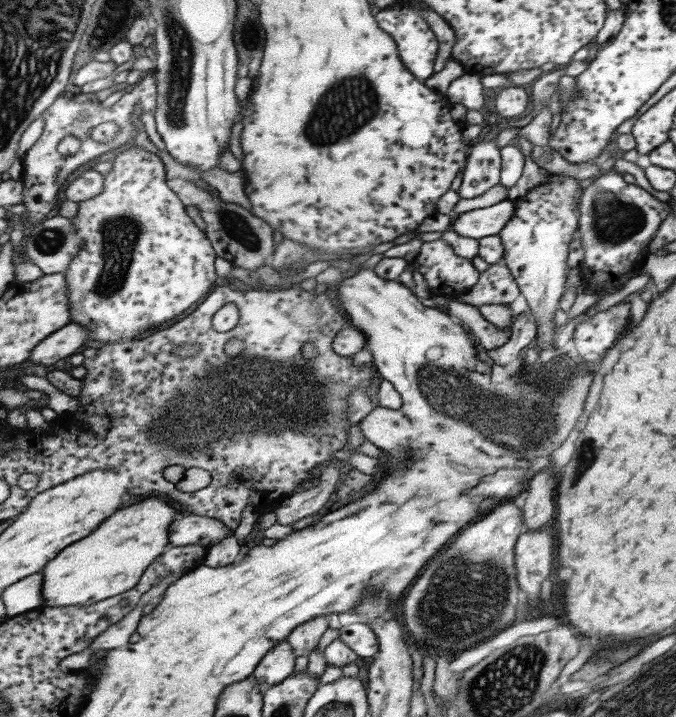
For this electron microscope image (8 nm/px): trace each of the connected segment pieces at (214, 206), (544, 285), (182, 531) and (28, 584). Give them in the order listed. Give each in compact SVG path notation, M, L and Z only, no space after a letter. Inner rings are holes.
M177 177L169 181L169 185L180 196L186 206L198 206L201 218L206 224L207 237L211 239L218 257L229 260L236 266L247 270L257 270L266 264L266 258L276 252L273 230L267 222L253 216L249 210L237 204L227 204L222 198L215 197L209 191Z
M549 173L547 182L533 187L523 198L515 200L516 214L498 235L506 248L506 265L515 276L538 324L535 343L539 350L545 350L545 346L555 350L553 336L560 329L556 326L555 316L571 269L568 256L580 226L579 201L582 194L583 186L578 178Z
M201 515L178 517L172 526L175 526L175 530L171 530L171 547L200 544L210 548L235 534L235 530L230 529L221 519Z
M36 572L4 589L2 597L7 605L7 616L14 617L46 604L43 594L44 580L44 572Z

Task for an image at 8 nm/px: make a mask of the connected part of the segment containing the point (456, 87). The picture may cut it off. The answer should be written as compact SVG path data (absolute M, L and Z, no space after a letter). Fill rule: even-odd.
M465 74L454 80L444 93L451 102L463 104L468 110L482 110L485 106L485 90L481 77L482 74Z

